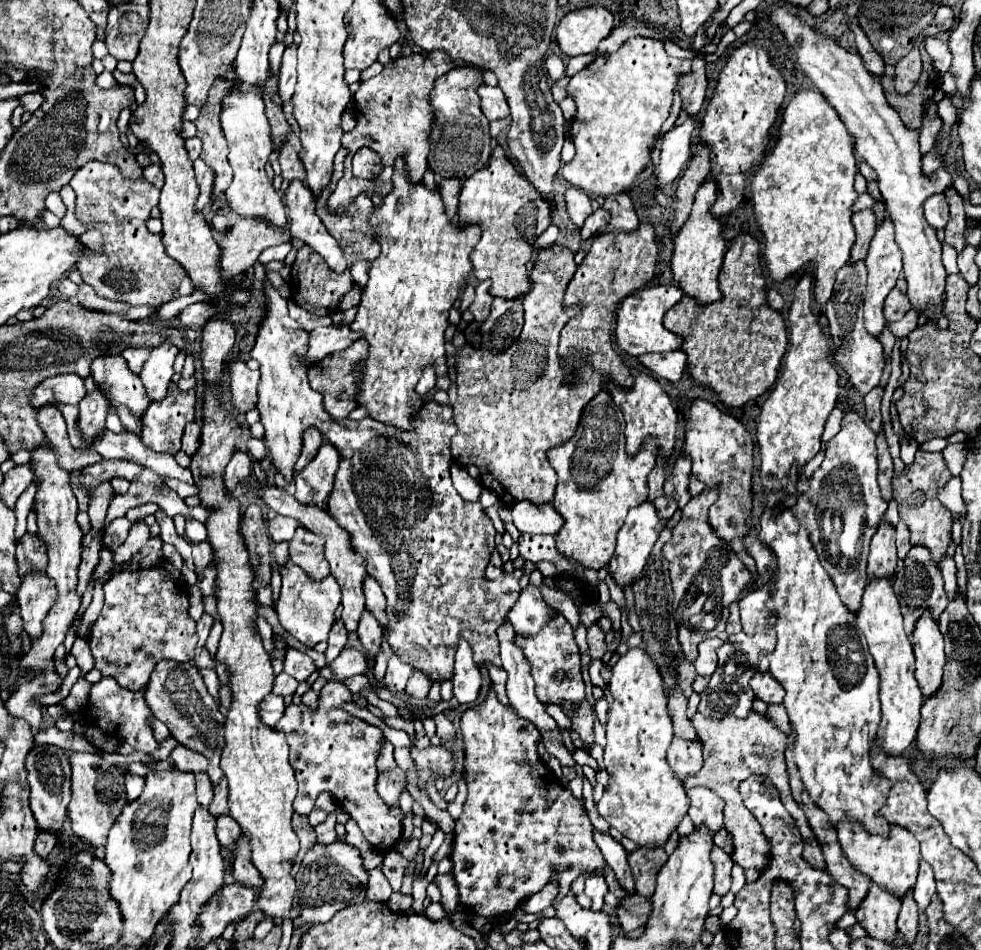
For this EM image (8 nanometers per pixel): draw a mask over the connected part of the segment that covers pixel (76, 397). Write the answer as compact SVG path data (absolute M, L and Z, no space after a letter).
M64 374L64 376L52 376L40 382L34 388L30 406L42 408L42 406L58 406L58 404L78 404L86 396L84 392L84 380L76 374Z

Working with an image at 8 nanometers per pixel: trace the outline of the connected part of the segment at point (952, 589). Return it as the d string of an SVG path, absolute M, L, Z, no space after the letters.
M944 558L944 562L940 564L942 576L944 576L944 592L948 602L952 602L956 598L956 566L954 566L954 558Z

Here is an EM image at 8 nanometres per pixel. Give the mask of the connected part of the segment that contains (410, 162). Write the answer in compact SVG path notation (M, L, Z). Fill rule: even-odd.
M440 50L430 52L426 58L422 58L420 54L410 54L390 60L378 76L360 82L360 88L354 94L356 112L360 112L356 114L358 124L352 132L346 132L342 136L342 146L350 150L344 160L344 182L350 182L350 178L361 182L352 173L352 158L360 148L370 148L380 156L380 176L390 176L392 172L386 170L392 170L394 160L400 156L406 162L410 180L416 184L422 180L426 172L426 154L430 150L428 134L434 124L432 108L428 104L428 92L432 90L430 86L434 86L434 80L446 74L450 68L450 56Z

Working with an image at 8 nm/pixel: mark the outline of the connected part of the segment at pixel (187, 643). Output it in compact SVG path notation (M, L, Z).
M160 560L156 566L138 572L120 572L114 574L104 584L106 602L104 608L90 630L90 650L94 656L94 668L102 672L102 676L112 676L116 682L134 692L144 692L150 680L150 674L160 660L176 660L176 662L190 662L196 650L196 622L188 616L188 586L178 568L172 566L168 560Z

